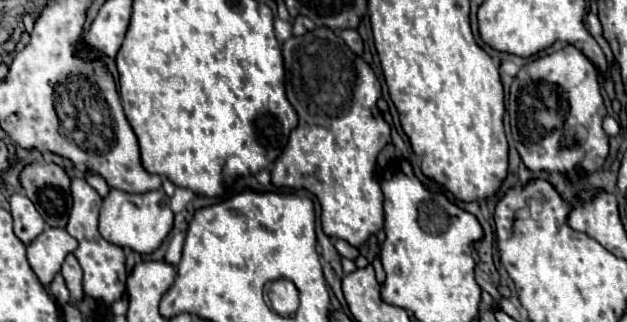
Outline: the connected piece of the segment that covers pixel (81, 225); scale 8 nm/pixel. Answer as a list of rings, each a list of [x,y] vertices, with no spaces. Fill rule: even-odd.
[[[74,178],[70,184],[72,190],[72,212],[70,212],[70,220],[68,220],[68,234],[74,236],[78,240],[78,248],[74,250],[74,256],[78,258],[82,270],[84,270],[84,292],[100,302],[112,304],[114,300],[118,300],[122,296],[122,292],[126,290],[126,268],[124,268],[124,252],[122,248],[106,242],[100,234],[98,234],[98,200],[102,200],[98,196],[98,192],[86,184],[86,180],[82,178]]]

